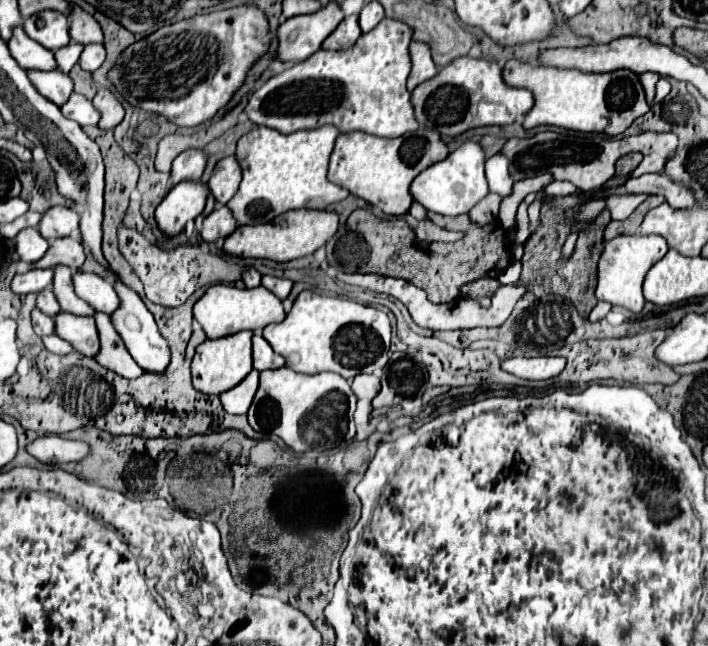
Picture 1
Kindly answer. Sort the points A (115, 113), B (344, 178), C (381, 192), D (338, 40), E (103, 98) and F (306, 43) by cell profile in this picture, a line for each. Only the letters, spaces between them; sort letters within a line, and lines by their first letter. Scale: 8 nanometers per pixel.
A E
B C
D
F

